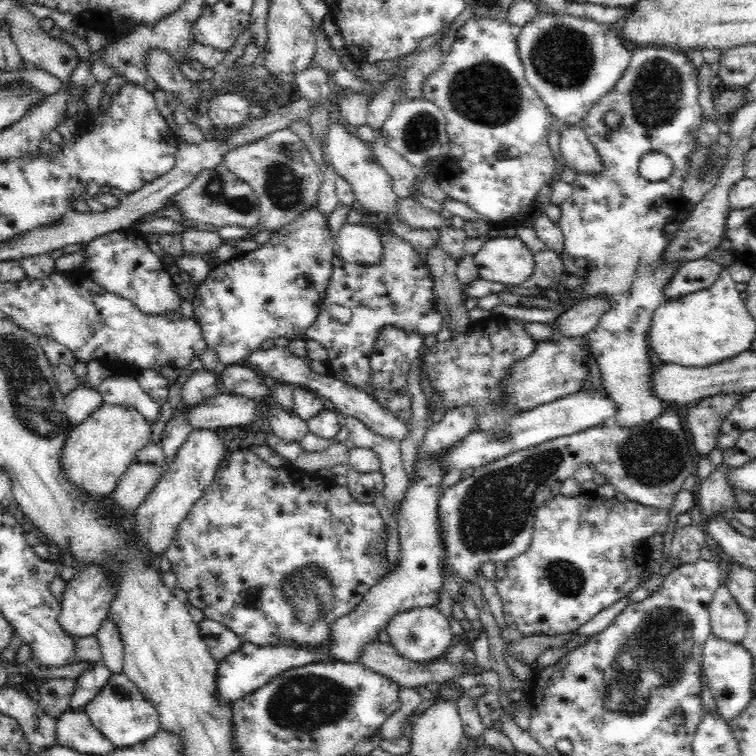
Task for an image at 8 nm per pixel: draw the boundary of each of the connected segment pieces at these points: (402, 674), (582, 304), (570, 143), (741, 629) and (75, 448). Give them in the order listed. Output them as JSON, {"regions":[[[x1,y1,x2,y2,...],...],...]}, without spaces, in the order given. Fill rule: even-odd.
{"regions":[[[380,641,372,642,362,650,358,664,364,665,373,673,391,678,392,682,404,688,415,689,428,683,442,683,447,678,464,676,462,663,452,666,444,658,422,664,412,662,396,652,392,645]],[[586,297,580,299,572,308,558,318,562,336,580,336,596,328,601,315,612,306,608,297]],[[567,126,560,134,565,166,574,169,579,177,588,177,602,170,602,159,596,152,596,146,588,140,588,134,580,126]],[[720,585,709,604,711,632,725,641,741,642,748,630,748,617,726,585]],[[104,404,84,423,71,428,60,454,63,477,84,494,111,494,116,481,128,470,137,453,152,442,151,433,151,424,134,409]]]}

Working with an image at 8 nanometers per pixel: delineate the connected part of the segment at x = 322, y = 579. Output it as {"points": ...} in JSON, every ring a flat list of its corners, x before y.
{"points":[[236,446,230,452,228,452,227,456,224,459,224,463,222,467,216,472,214,475,213,481,210,483,210,486,206,487,204,490,202,498,198,499,198,502,192,506,190,512,188,513,188,517,181,523,179,530,177,531,176,537,172,539,170,542,170,546,168,546,168,550,165,552,166,558,168,558,171,564,171,571,174,576,176,576,177,588,181,588,186,592,187,601,190,606,194,606,197,609,200,609,203,612,203,616,206,619,214,620,216,622,222,623,226,625,230,630,234,631,241,640,245,640,254,646,328,646,330,642,335,642,335,636,333,636,332,627,335,625,335,622,338,619,341,619,342,616,349,615,356,606,360,606,362,604,362,600,364,600,364,594,372,588,372,586,376,586,378,582,386,574,388,574,389,570,392,570,392,564,388,563,388,559,386,558,386,544,388,544,388,534,387,525,384,523,382,516,380,515,380,511,377,509,374,503,363,503,359,500,356,500,352,497,352,493,350,493,350,489,348,489,348,485,342,481,342,479,327,479,323,476,316,475,306,475,301,471,295,469,292,465,286,464,283,468,273,468,270,467,267,463,260,460,260,458,252,455,249,451]]}

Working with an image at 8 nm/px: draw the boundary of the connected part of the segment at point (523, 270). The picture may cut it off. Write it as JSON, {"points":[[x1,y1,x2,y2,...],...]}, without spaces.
{"points":[[515,235,487,237,474,262,480,278,504,286,530,283,536,264,534,253]]}

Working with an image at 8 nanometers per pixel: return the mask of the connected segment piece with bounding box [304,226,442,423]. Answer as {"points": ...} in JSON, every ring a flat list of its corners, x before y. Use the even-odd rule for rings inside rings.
{"points":[[388,228,375,230,380,237,382,252,378,262,371,265,351,265,344,259,336,256,332,260,332,278,326,292,326,298,320,306,320,314,316,322,306,330,305,339,318,341,328,351,328,362,331,376,340,379,345,384,356,386,371,394,377,402,389,413,406,423,411,422,411,402,408,394,402,395,397,391,396,395,388,392,372,391,368,387,370,352,374,341,385,326,416,331,424,336,438,333,442,324,442,315,436,307,437,294,434,290,434,281,431,270,425,260,414,246,395,235],[332,304,346,306,352,311,350,319,346,323,333,318,328,312]]}

